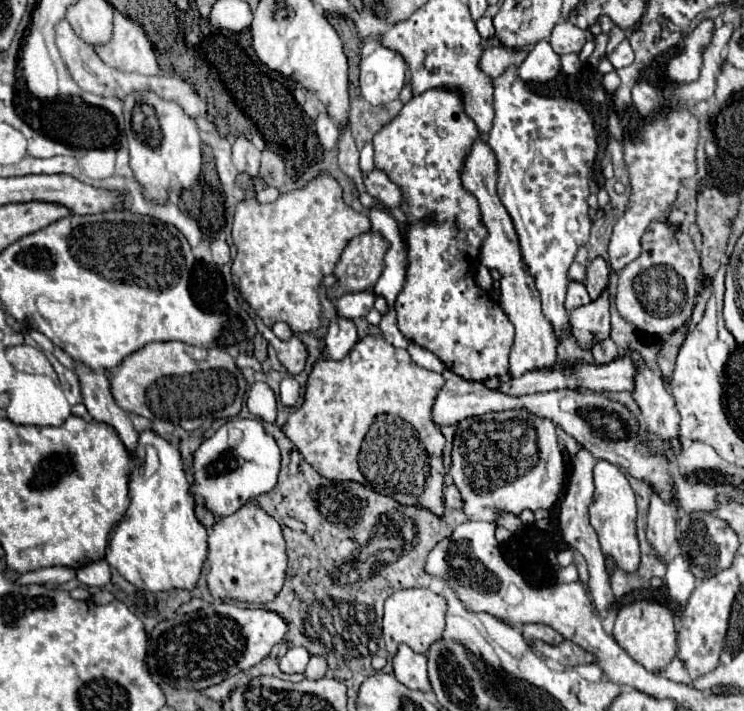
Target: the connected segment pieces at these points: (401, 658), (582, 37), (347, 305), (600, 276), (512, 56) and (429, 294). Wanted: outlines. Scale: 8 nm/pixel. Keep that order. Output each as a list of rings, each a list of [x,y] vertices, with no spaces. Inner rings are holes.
[[[400,646],[398,654],[392,658],[394,664],[394,676],[398,682],[402,682],[406,688],[430,692],[432,684],[428,680],[426,670],[426,656],[412,652],[408,646]]]
[[[572,22],[556,24],[556,28],[550,36],[550,44],[556,54],[568,54],[568,52],[578,54],[582,50],[584,42],[586,42],[586,34],[578,26],[574,26]]]
[[[364,290],[364,292],[356,292],[356,294],[342,296],[336,302],[334,312],[336,312],[338,318],[358,320],[358,318],[366,316],[372,306],[374,306],[374,292],[372,290]]]
[[[596,258],[588,264],[588,274],[586,274],[586,280],[584,280],[584,286],[588,288],[588,294],[592,300],[596,300],[602,292],[608,290],[608,266],[602,258]]]
[[[506,46],[486,48],[480,58],[480,68],[490,76],[500,76],[508,66],[518,66],[526,58],[526,50],[514,50]]]
[[[434,88],[434,90],[426,90],[422,92],[420,96],[412,98],[410,102],[404,104],[404,108],[398,112],[398,116],[388,122],[386,126],[382,126],[382,130],[376,132],[374,136],[374,166],[376,170],[382,170],[396,186],[402,188],[404,196],[402,196],[402,212],[406,214],[406,236],[404,236],[404,244],[406,244],[406,250],[408,250],[408,266],[406,266],[406,282],[404,282],[404,288],[402,292],[396,296],[396,318],[398,318],[398,330],[414,344],[434,352],[444,364],[448,370],[452,370],[454,374],[462,376],[464,380],[476,380],[476,382],[482,382],[486,378],[494,378],[494,376],[504,376],[508,374],[508,356],[510,356],[510,348],[512,348],[512,342],[514,342],[514,326],[510,324],[508,316],[502,312],[500,304],[486,292],[482,290],[480,286],[476,286],[476,280],[474,280],[474,272],[476,272],[476,262],[474,260],[480,260],[480,246],[484,242],[484,238],[488,236],[486,232],[486,226],[482,224],[482,216],[480,216],[480,208],[478,208],[478,202],[476,198],[464,190],[462,186],[462,180],[460,180],[460,174],[462,174],[462,168],[464,168],[464,160],[466,156],[470,154],[470,148],[472,144],[480,138],[480,132],[476,128],[476,124],[466,116],[464,112],[464,106],[462,106],[462,98],[458,92],[454,90],[442,90],[442,88]]]

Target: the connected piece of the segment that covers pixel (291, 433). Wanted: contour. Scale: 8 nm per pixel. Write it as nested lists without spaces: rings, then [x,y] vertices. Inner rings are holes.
[[[366,336],[358,340],[344,360],[334,362],[324,354],[316,362],[308,378],[304,404],[288,416],[284,432],[298,446],[306,462],[324,478],[334,482],[354,480],[384,492],[400,504],[420,504],[440,516],[444,510],[442,450],[446,440],[432,422],[432,402],[442,386],[442,374],[416,366],[406,350],[394,348],[384,336]]]

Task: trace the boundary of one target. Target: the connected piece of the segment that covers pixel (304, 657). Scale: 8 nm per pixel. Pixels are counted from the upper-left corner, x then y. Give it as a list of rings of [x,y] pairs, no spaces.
[[[290,648],[284,654],[284,658],[280,660],[280,670],[286,672],[286,674],[304,672],[306,664],[308,664],[308,658],[310,658],[310,654],[304,648]]]

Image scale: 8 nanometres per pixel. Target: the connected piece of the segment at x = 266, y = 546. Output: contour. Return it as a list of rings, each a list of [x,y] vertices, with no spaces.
[[[248,500],[234,516],[216,518],[208,534],[206,582],[212,598],[248,608],[264,608],[282,592],[286,570],[288,554],[282,526],[272,516],[268,516],[260,504]]]

